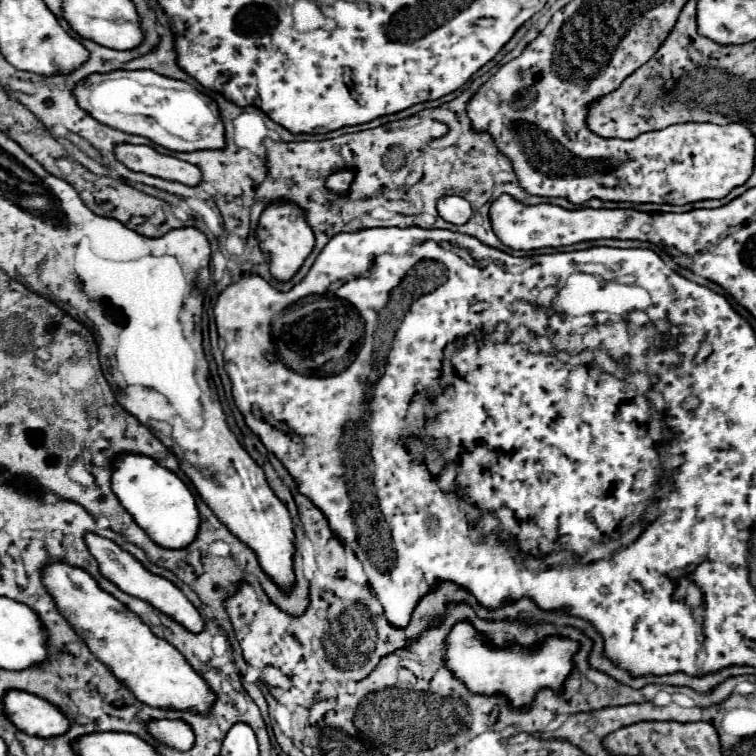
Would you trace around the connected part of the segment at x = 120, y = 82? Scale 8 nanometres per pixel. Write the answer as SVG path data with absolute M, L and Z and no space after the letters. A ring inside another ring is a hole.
M118 69L112 73L94 73L74 85L74 97L78 107L86 109L96 121L130 135L142 135L168 151L190 153L224 147L224 125L216 101L178 79L154 71Z

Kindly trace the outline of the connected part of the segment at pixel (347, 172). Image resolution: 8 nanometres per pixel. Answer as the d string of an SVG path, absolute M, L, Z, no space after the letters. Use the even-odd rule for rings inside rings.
M348 167L338 169L338 171L330 173L328 187L330 187L330 191L334 191L338 195L346 195L346 193L350 193L350 185L352 185L354 177L356 177L354 169L348 169Z

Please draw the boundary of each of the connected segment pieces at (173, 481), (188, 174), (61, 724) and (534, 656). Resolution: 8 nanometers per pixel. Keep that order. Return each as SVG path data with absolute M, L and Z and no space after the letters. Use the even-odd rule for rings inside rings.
M140 453L116 455L112 459L112 491L134 521L160 547L182 549L194 541L200 523L194 497L176 473L158 465L152 457Z
M116 145L116 159L124 163L130 171L146 173L152 177L160 177L166 181L178 181L184 185L198 185L202 181L202 173L196 165L180 161L170 155L158 153L150 145Z
M10 689L2 699L6 717L24 733L36 737L56 737L68 731L68 719L48 701L26 691Z
M458 621L446 637L446 667L458 677L472 693L502 693L516 709L526 709L538 695L538 689L562 689L562 681L574 669L572 657L578 653L580 643L568 637L546 637L536 647L510 645L504 649L492 647L480 637L470 621Z

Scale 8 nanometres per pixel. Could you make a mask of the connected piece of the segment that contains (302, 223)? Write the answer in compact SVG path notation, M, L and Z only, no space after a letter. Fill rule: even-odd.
M287 201L270 203L264 209L262 217L260 217L260 227L268 231L268 237L262 241L260 249L270 255L268 265L270 265L272 277L276 281L280 281L280 283L290 281L298 273L298 269L306 261L306 257L312 253L312 247L315 245L315 236L306 222L304 212L293 203L288 203Z

